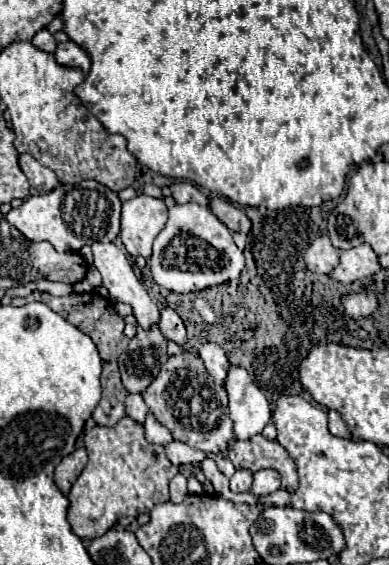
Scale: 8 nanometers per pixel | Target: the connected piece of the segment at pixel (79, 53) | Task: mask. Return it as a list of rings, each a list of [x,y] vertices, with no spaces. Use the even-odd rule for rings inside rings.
[[[68,40],[64,44],[58,44],[54,56],[56,56],[58,64],[62,64],[62,66],[76,66],[84,74],[88,74],[90,64],[92,64],[90,58],[88,58],[88,52],[82,46],[76,46],[72,40]]]

